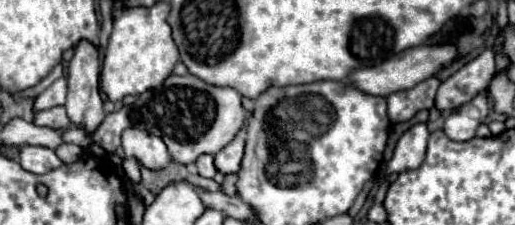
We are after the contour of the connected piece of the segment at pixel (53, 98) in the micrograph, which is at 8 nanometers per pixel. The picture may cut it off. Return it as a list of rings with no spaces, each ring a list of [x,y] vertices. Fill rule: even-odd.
[[[61,77],[35,99],[33,111],[39,113],[39,111],[51,109],[55,105],[65,105],[65,93],[67,93],[67,81],[65,81],[65,77]]]

